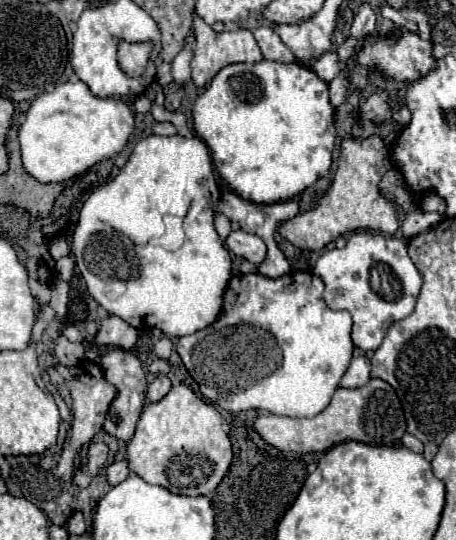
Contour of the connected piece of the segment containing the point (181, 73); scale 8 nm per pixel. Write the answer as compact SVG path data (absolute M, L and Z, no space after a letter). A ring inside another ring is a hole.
M190 37L186 41L186 47L182 49L182 53L172 61L172 77L174 77L174 83L182 85L182 83L188 83L190 81L190 59L192 59L192 43L194 39Z

